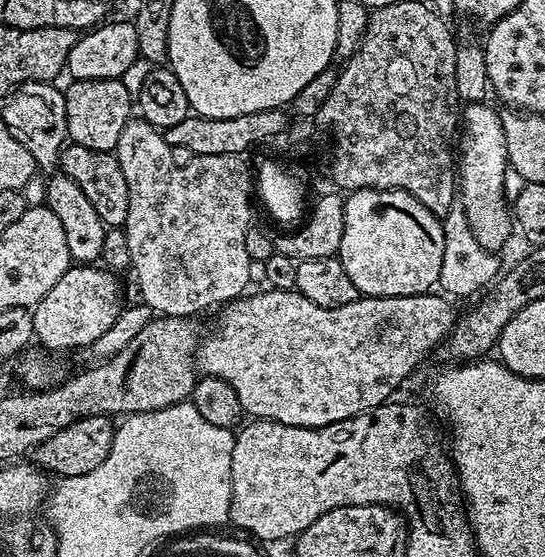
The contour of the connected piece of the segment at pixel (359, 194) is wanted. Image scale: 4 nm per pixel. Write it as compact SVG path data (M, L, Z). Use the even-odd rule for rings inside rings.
M360 188L351 191L345 197L345 202L344 238L340 238L340 246L336 255L342 261L344 270L348 270L348 278L352 278L359 294L363 296L421 296L429 293L437 285L440 278L440 264L443 261L444 230L442 229L441 219L434 216L432 210L428 210L419 200L412 198L412 194L407 192L380 192L376 188Z

